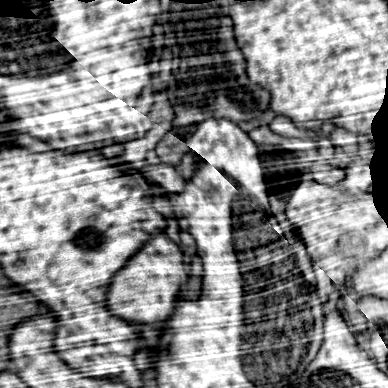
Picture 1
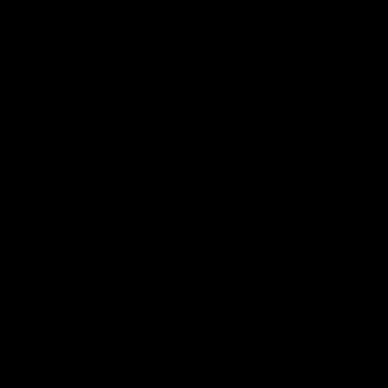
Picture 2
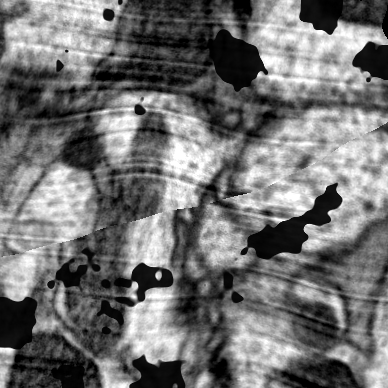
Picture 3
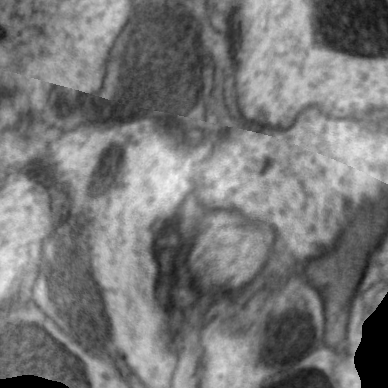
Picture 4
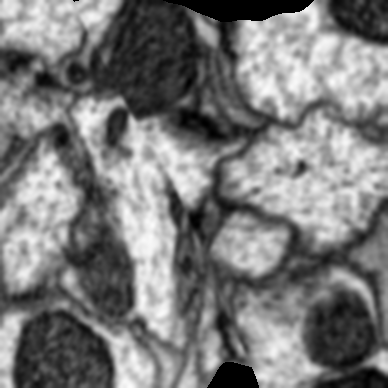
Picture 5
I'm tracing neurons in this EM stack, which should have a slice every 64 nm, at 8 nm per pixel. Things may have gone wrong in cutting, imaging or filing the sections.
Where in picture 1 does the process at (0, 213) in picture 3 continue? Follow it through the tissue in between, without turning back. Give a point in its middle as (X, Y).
(327, 174)

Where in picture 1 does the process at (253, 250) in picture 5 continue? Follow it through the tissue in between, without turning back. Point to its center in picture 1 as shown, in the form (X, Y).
(148, 287)

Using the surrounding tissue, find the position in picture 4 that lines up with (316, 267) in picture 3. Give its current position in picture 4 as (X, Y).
(302, 274)

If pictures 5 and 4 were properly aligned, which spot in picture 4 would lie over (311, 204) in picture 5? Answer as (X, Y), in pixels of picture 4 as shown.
(284, 204)

